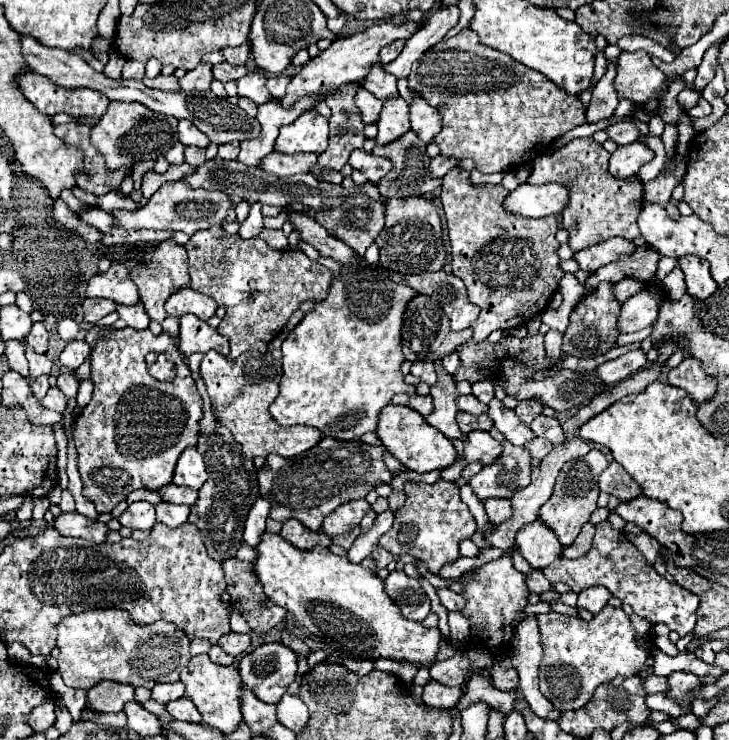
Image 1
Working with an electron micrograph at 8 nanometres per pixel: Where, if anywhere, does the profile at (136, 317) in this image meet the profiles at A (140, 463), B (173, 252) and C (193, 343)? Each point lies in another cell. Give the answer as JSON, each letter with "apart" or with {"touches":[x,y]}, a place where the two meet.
{"A":{"touches":[136,329]},"B":{"touches":[145,310]},"C":"apart"}

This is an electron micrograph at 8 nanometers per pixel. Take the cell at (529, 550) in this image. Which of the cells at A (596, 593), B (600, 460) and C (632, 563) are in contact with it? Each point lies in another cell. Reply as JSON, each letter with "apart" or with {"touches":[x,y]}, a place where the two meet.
{"A":"apart","B":{"touches":[551,531]},"C":{"touches":[551,562]}}

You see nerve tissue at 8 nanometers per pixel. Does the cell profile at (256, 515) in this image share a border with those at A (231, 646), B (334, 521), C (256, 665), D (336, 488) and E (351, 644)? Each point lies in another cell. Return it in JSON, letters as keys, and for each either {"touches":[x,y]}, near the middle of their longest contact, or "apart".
{"A":"apart","B":"apart","C":"apart","D":{"touches":[269,503]},"E":{"touches":[260,539]}}

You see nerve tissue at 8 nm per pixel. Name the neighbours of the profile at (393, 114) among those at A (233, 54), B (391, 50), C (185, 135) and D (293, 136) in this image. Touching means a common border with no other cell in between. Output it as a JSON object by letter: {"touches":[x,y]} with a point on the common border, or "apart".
{"A":"apart","B":"apart","C":"apart","D":"apart"}

